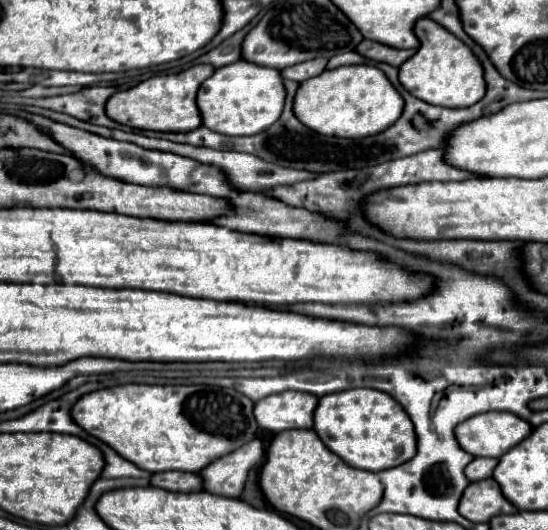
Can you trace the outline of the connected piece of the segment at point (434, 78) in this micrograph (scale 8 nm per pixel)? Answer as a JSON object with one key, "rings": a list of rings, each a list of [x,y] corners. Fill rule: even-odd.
{"rings":[[[419,18],[413,32],[419,38],[421,46],[417,48],[413,58],[409,58],[409,62],[403,62],[399,66],[399,82],[409,94],[433,106],[445,108],[473,106],[485,96],[483,70],[473,52],[459,38],[455,38],[443,26],[437,26],[437,22],[429,18]]]}

